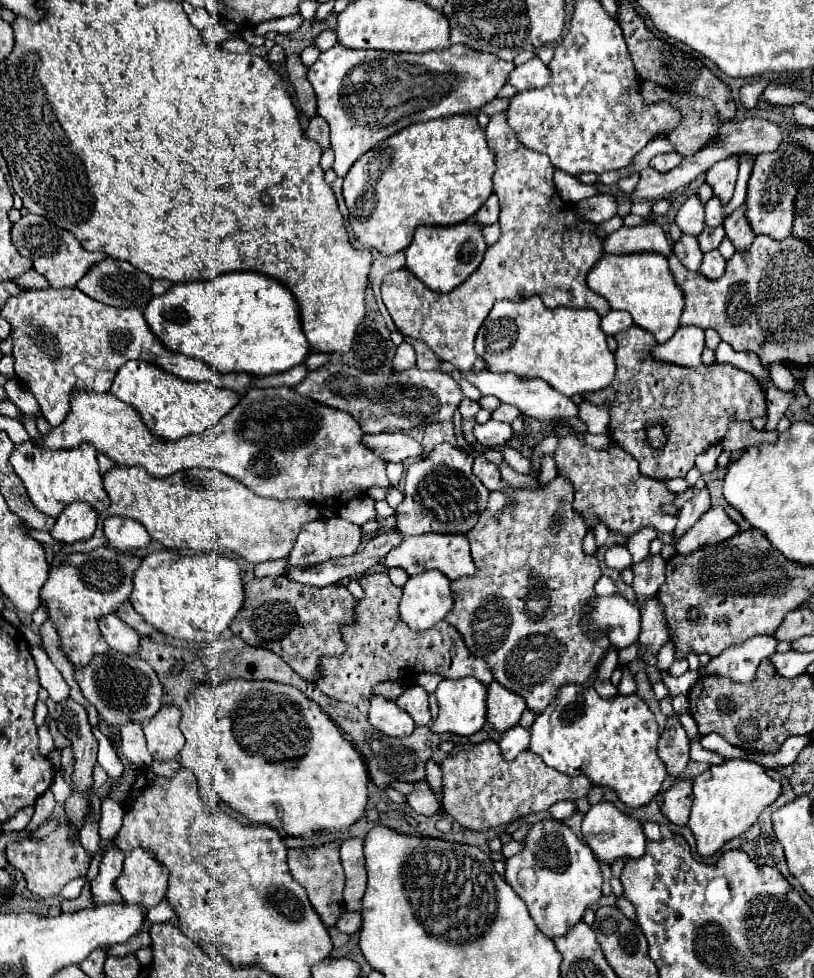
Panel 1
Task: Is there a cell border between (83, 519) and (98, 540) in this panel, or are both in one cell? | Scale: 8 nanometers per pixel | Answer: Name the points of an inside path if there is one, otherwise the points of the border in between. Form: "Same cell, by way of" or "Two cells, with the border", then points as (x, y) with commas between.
Two cells, with the border (61, 544), (71, 545), (76, 542), (90, 540), (97, 529), (99, 515)

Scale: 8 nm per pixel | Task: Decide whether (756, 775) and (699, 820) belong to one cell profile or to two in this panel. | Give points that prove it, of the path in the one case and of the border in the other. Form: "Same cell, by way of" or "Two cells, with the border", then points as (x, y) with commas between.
Same cell, by way of (695, 815)

